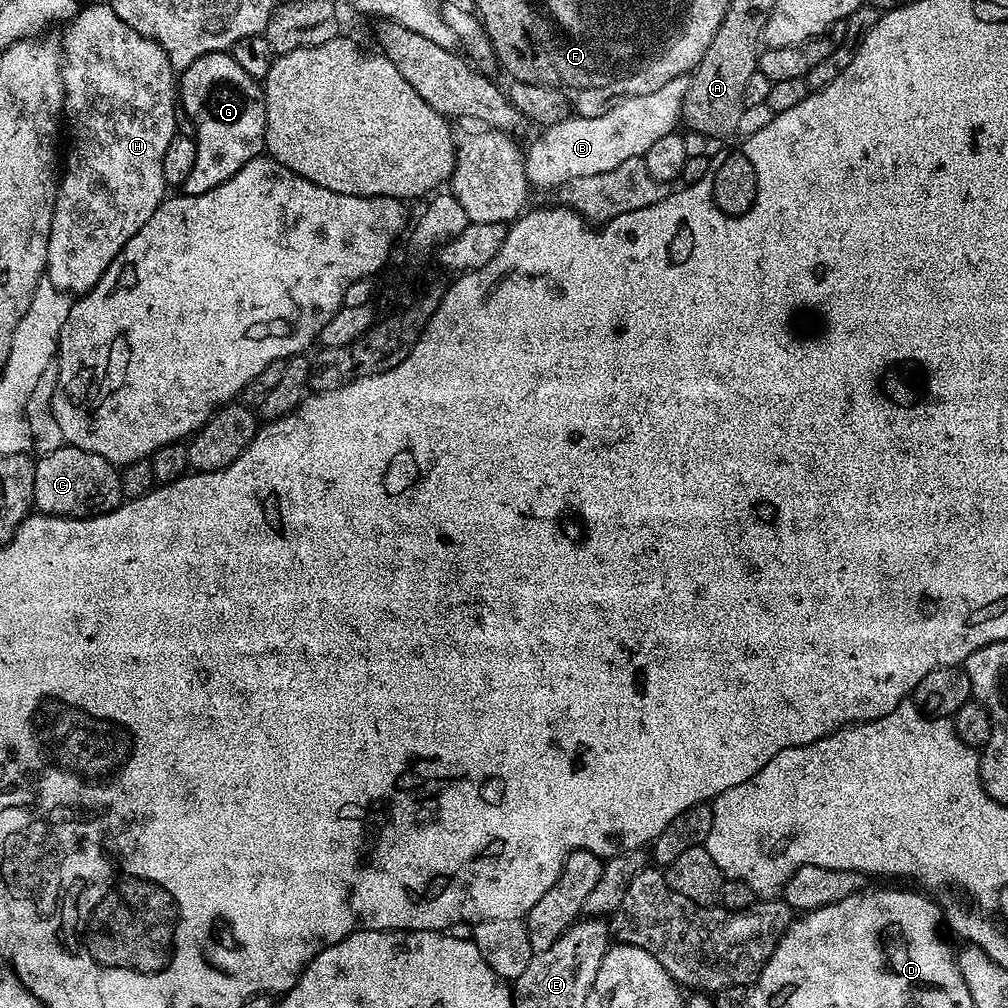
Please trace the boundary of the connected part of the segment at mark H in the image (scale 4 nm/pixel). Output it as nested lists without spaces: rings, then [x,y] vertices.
[[[106,2],[92,4],[89,8],[81,7],[65,28],[68,29],[65,30],[64,36],[62,35],[60,73],[64,87],[62,120],[66,125],[66,136],[68,132],[68,157],[65,160],[63,157],[62,160],[62,175],[58,180],[54,214],[50,222],[46,278],[59,292],[83,294],[93,288],[98,282],[98,278],[102,278],[102,274],[106,274],[110,262],[114,262],[114,258],[124,249],[126,242],[130,242],[130,238],[134,238],[134,234],[138,234],[138,230],[142,230],[142,226],[146,226],[146,222],[150,222],[150,214],[154,214],[154,210],[158,210],[158,206],[166,199],[166,185],[162,174],[162,154],[166,154],[166,146],[170,146],[170,138],[174,138],[178,134],[178,128],[176,128],[178,76],[172,63],[166,58],[162,46],[158,46],[158,42],[138,34],[138,30],[126,26],[126,22],[122,22],[122,18],[118,18],[118,14],[114,14],[114,10]]]

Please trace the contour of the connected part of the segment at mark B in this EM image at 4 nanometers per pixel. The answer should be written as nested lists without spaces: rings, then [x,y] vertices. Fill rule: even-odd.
[[[679,76],[672,82],[666,82],[666,86],[659,90],[616,100],[612,108],[598,118],[582,118],[573,114],[567,120],[547,125],[541,131],[544,133],[524,152],[529,185],[533,189],[555,190],[562,182],[570,182],[570,178],[606,174],[606,170],[614,170],[614,166],[622,166],[622,162],[630,158],[643,158],[658,138],[677,131],[688,86],[689,81]]]

